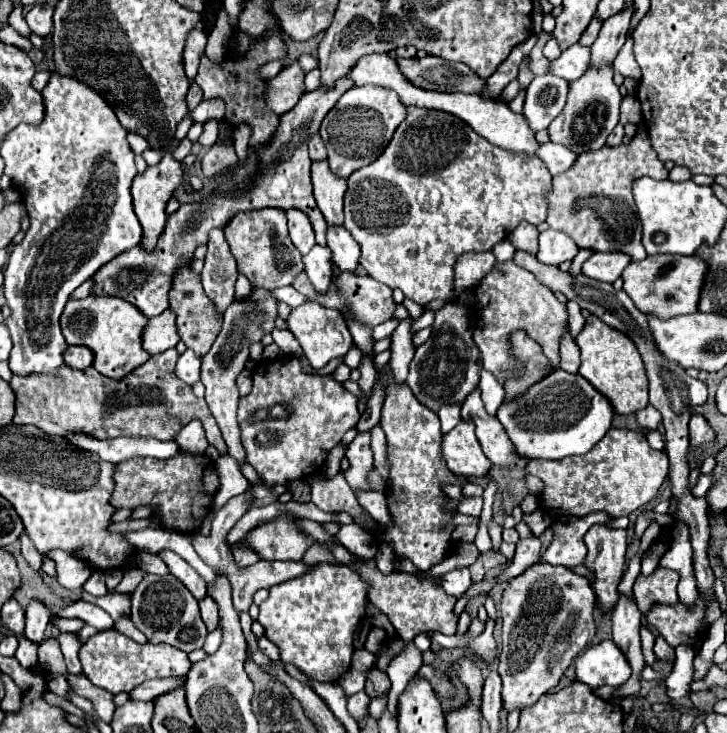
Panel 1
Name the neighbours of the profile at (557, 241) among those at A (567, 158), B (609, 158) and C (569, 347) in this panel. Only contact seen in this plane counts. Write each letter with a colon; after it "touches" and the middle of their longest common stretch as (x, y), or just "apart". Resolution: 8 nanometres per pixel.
A: apart
B: touches (567, 235)
C: apart

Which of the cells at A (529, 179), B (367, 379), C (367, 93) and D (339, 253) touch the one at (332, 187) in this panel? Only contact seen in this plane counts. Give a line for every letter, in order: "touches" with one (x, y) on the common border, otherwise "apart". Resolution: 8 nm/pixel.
A: touches (342, 202)
B: apart
C: touches (333, 171)
D: touches (334, 224)

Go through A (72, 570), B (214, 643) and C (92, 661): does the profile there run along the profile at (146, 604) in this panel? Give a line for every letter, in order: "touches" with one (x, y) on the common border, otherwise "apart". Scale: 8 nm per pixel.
A: apart
B: touches (205, 639)
C: touches (169, 645)

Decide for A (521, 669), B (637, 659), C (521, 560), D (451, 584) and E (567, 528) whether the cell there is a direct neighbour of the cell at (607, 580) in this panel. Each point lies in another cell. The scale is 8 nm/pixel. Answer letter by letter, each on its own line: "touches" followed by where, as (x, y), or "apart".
A: touches (594, 592)
B: touches (616, 603)
C: apart
D: apart
E: touches (583, 536)

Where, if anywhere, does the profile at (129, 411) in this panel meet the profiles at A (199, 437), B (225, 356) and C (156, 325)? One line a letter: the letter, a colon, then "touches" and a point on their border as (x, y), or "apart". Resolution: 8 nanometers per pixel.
A: touches (203, 427)
B: touches (217, 424)
C: touches (162, 351)

